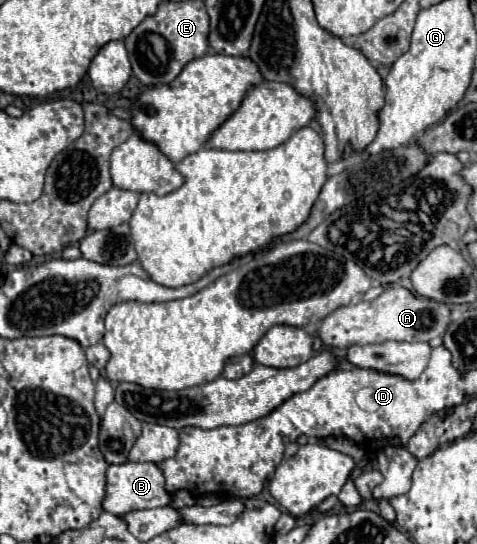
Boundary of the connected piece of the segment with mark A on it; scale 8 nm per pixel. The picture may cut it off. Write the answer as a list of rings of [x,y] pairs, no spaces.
[[[387,288],[373,302],[355,302],[343,308],[337,308],[327,318],[323,318],[317,334],[323,346],[329,348],[349,348],[353,344],[381,344],[387,340],[403,342],[429,342],[431,338],[441,336],[449,326],[449,306],[415,296],[407,288]]]

